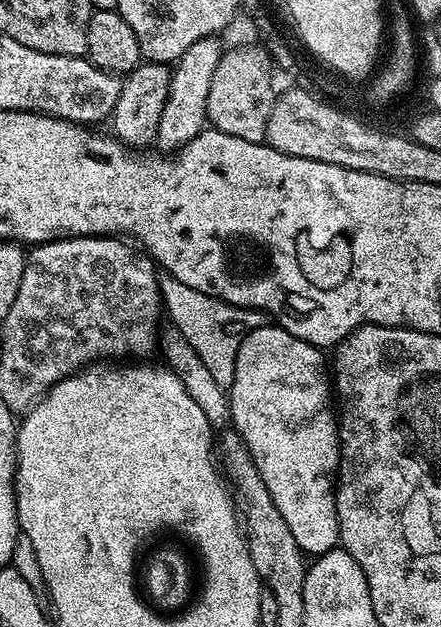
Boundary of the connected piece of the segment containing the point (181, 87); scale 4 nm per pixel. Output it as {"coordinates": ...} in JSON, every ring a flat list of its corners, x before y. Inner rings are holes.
{"coordinates":[[205,37,194,41,194,45,190,45,190,49,186,49,186,53,182,53,182,57,176,60,169,81,168,100,156,129,157,144,179,149,187,145,199,131,205,130,208,118,206,97,210,95,210,80,214,77,214,69,218,69,220,56,226,50,225,44,220,44,218,40,216,37]]}

